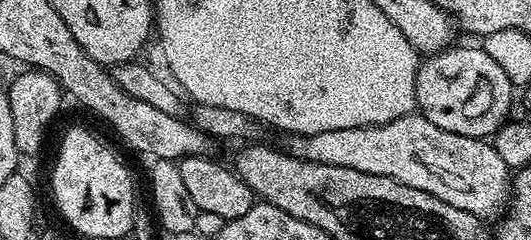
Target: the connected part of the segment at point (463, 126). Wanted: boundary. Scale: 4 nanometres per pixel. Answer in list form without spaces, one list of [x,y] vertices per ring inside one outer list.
[[[452,44],[445,50],[422,59],[419,71],[415,74],[415,102],[418,113],[437,124],[437,128],[445,128],[445,132],[457,132],[457,136],[490,139],[495,131],[508,121],[511,110],[511,93],[513,87],[509,76],[478,45],[458,46]]]

